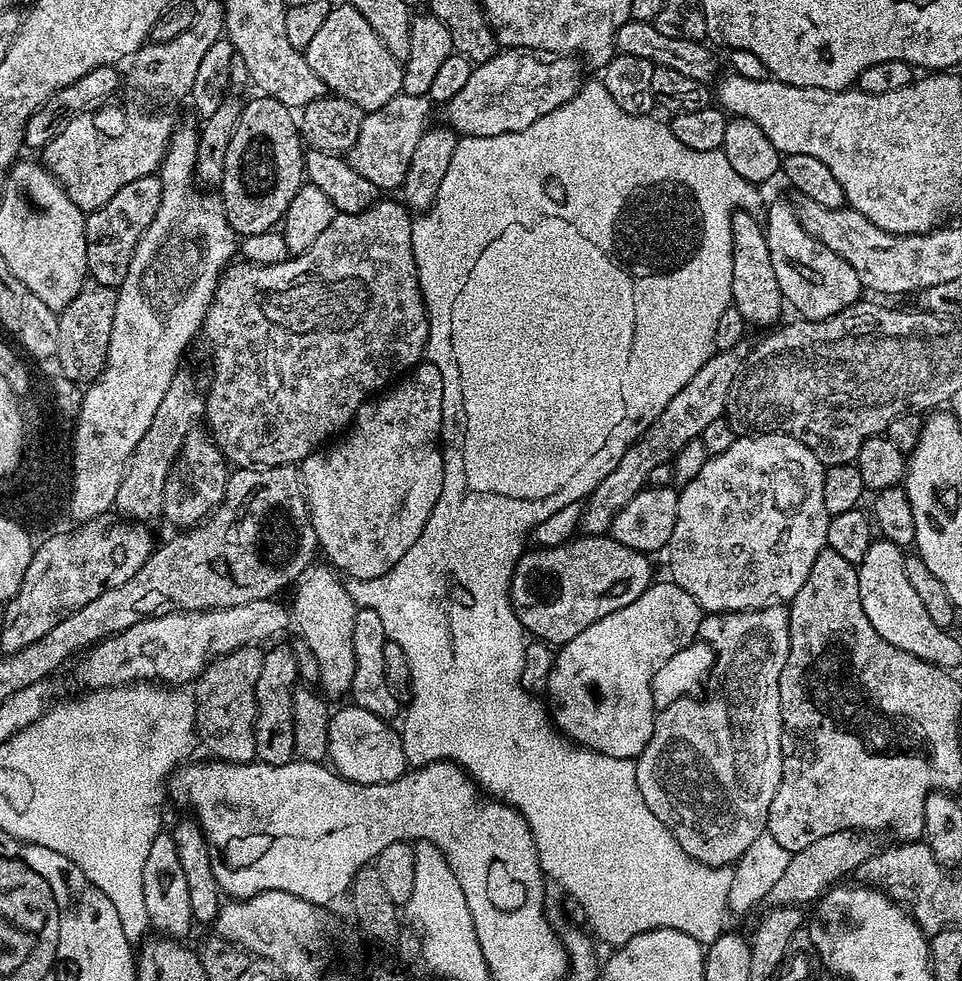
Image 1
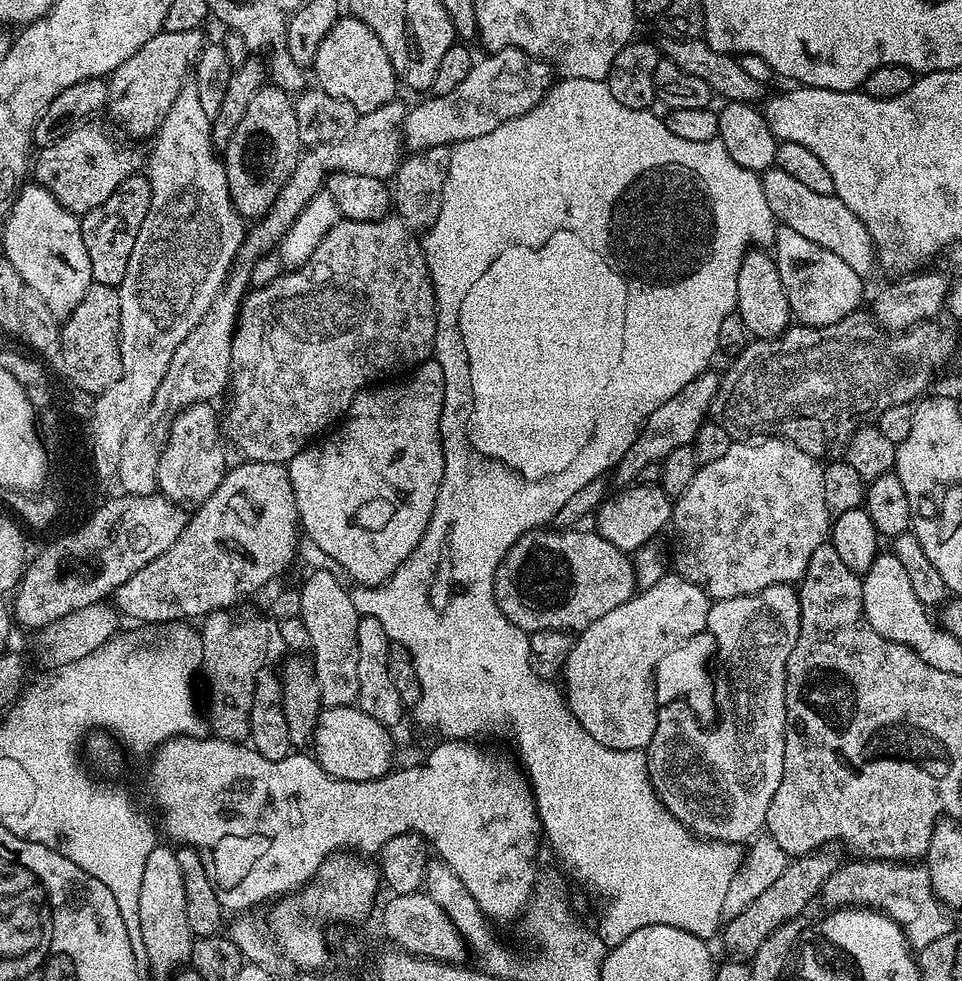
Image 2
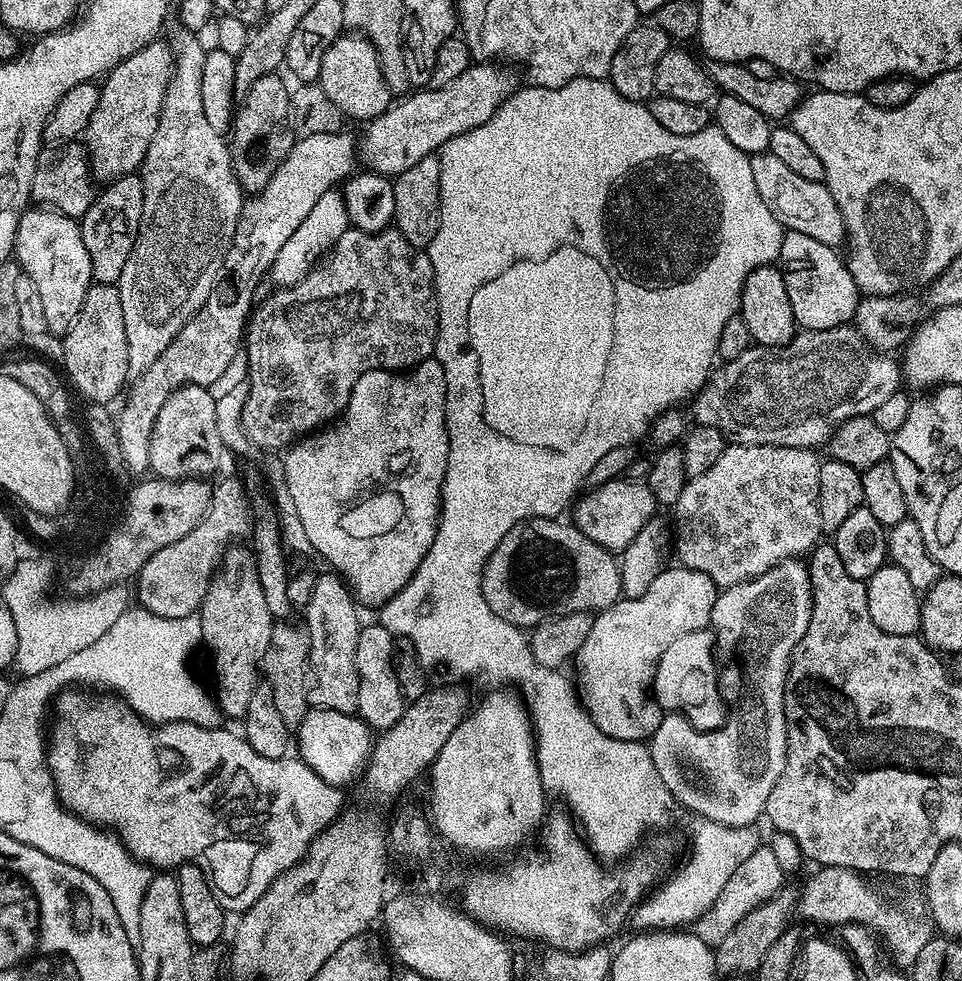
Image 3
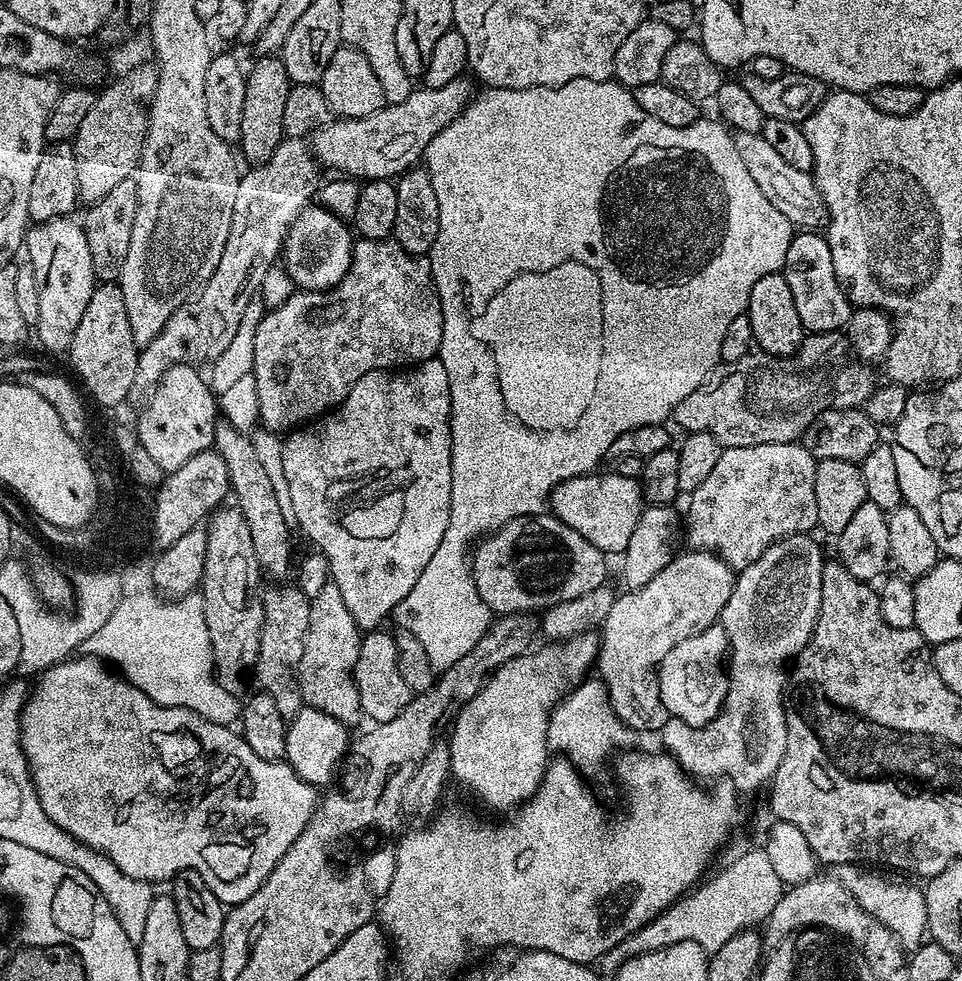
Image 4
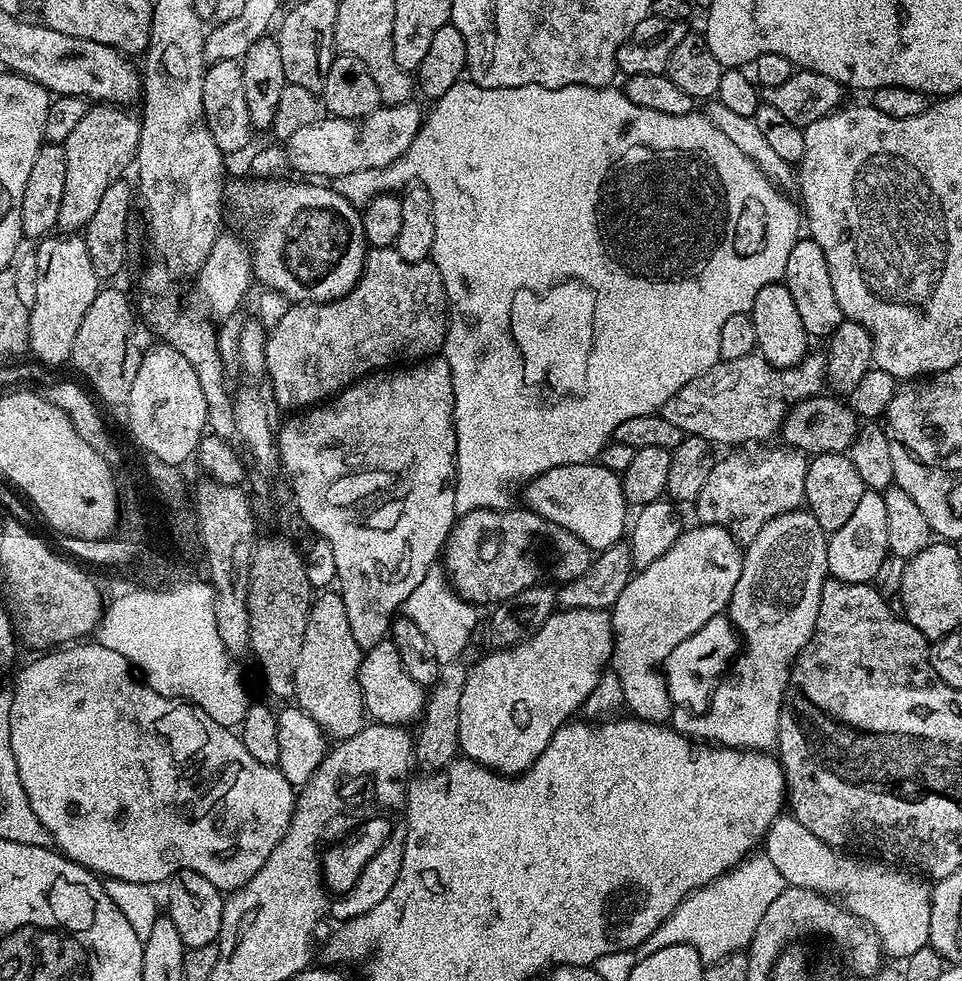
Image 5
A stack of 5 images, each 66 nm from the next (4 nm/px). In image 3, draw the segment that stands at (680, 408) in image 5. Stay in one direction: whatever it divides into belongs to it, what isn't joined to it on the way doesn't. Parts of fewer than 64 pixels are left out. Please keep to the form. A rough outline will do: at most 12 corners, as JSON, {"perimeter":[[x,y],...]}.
{"perimeter":[[852,324],[747,348],[691,401],[734,444],[827,445],[902,388]]}

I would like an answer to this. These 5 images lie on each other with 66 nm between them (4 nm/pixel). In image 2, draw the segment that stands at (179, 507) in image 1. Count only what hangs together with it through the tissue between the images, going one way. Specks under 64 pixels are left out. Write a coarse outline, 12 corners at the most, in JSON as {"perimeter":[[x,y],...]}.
{"perimeter":[[211,403],[183,408],[158,462],[159,494],[199,506],[222,482]]}

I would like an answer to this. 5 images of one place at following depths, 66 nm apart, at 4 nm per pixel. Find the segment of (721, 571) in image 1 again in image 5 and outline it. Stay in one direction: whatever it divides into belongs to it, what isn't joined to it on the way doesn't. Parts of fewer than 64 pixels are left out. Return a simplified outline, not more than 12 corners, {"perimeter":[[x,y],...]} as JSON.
{"perimeter":[[791,447],[717,459],[699,523],[737,541],[804,504],[809,457]]}

